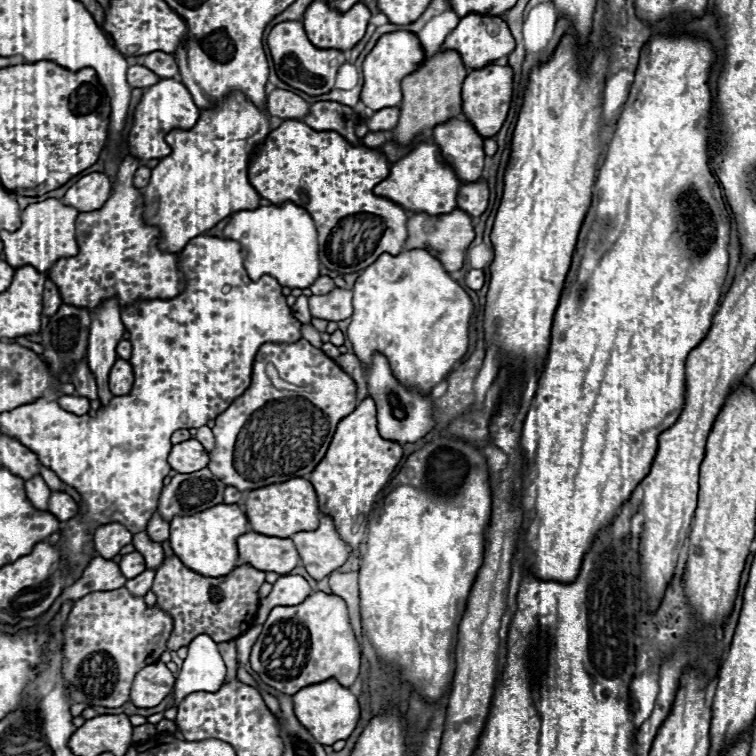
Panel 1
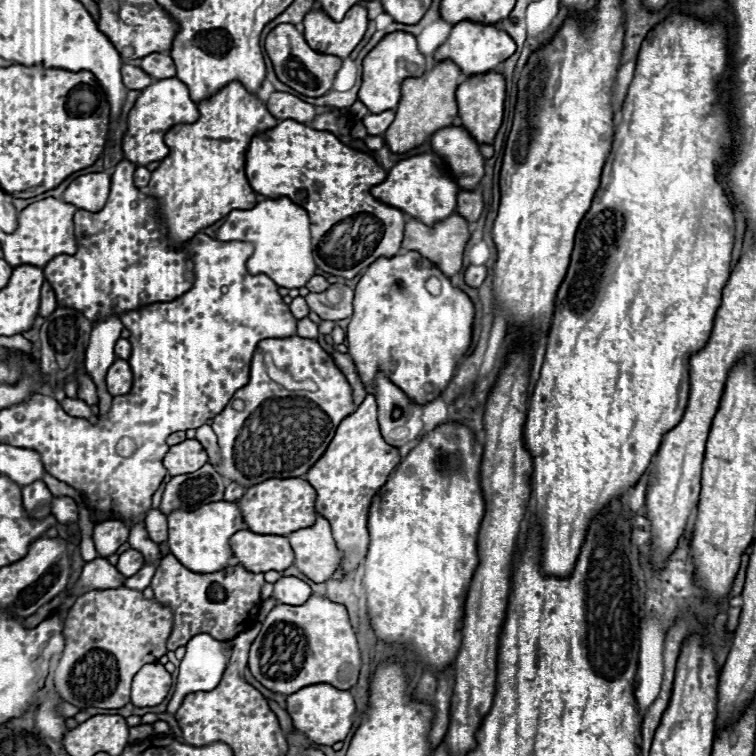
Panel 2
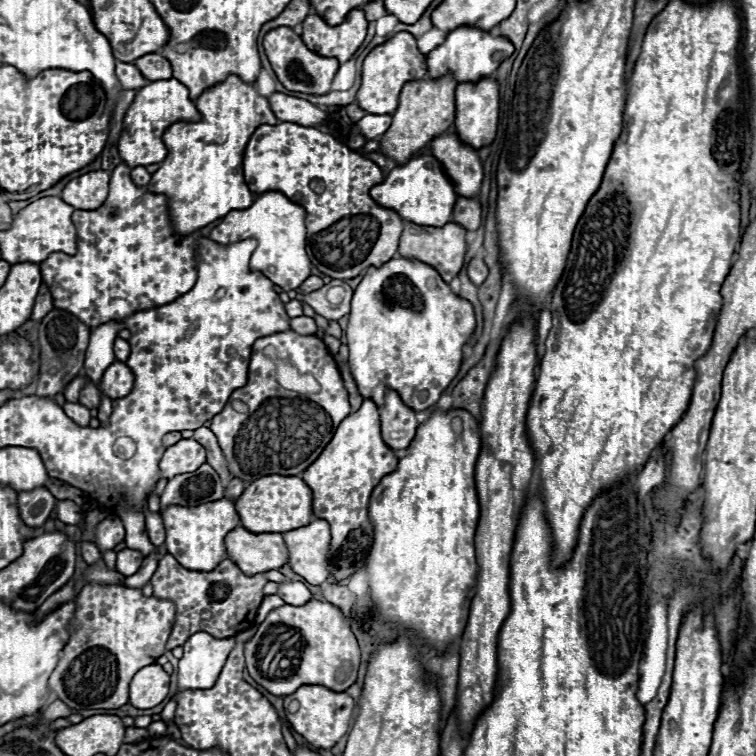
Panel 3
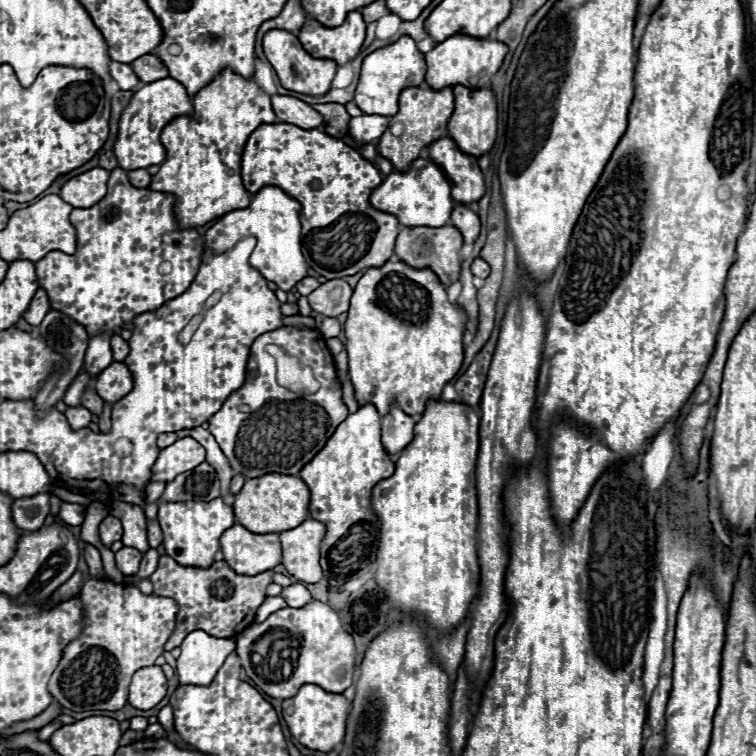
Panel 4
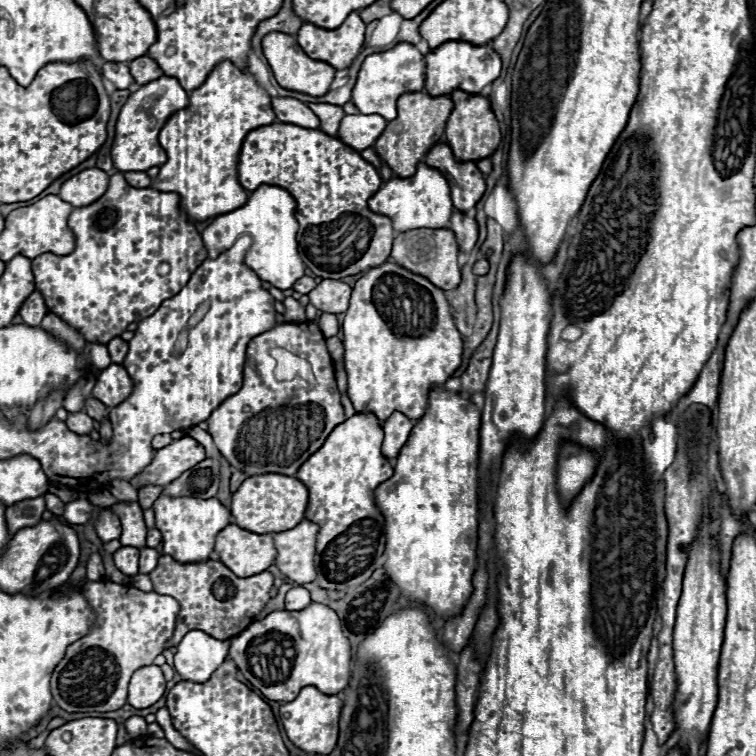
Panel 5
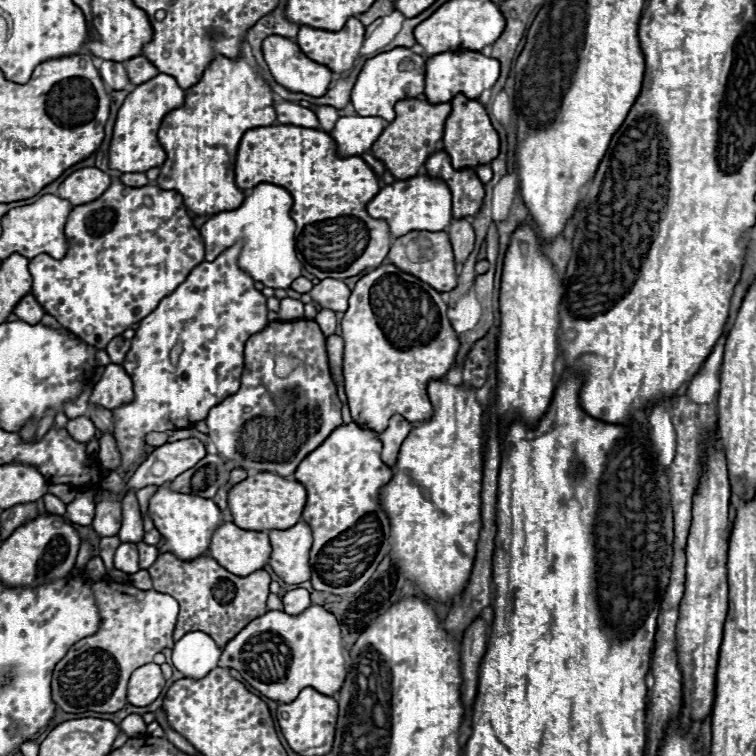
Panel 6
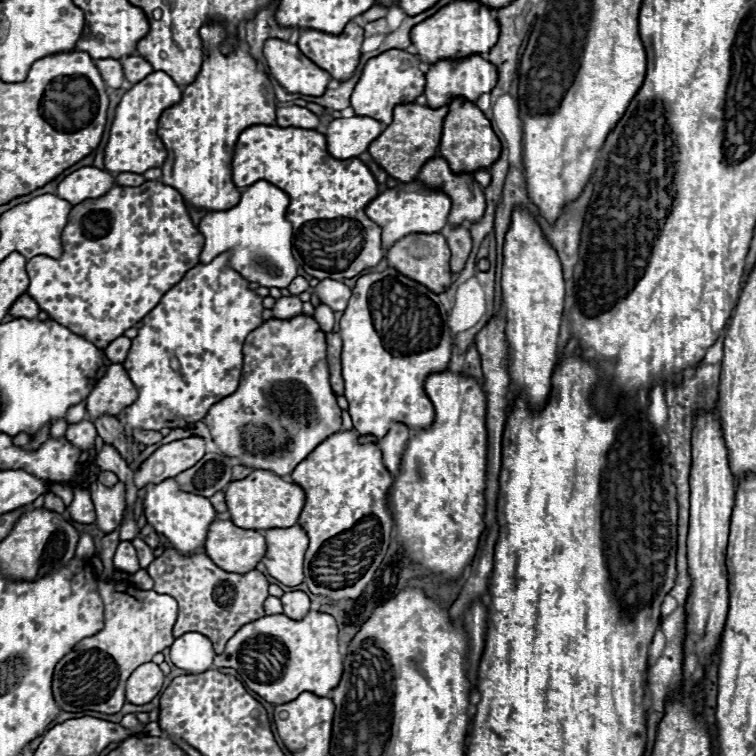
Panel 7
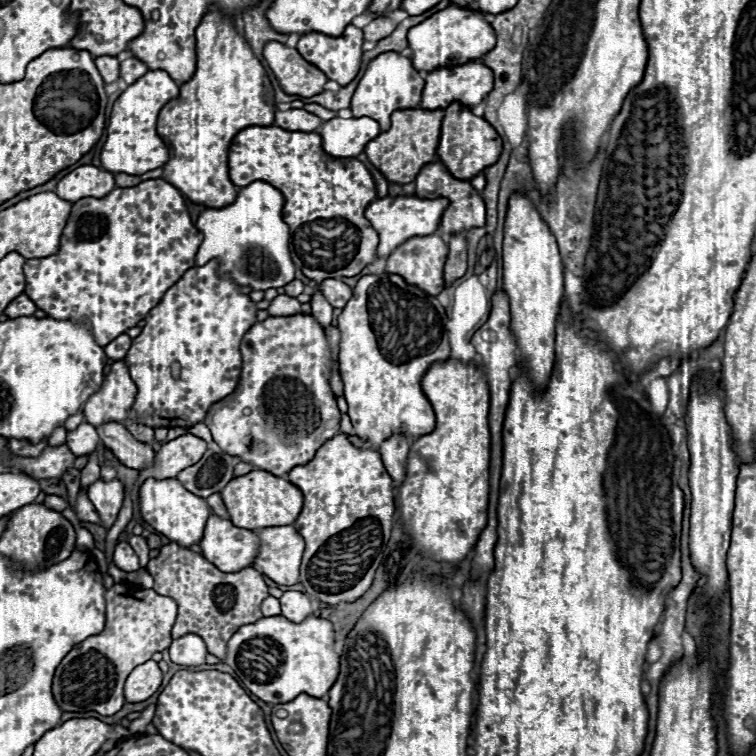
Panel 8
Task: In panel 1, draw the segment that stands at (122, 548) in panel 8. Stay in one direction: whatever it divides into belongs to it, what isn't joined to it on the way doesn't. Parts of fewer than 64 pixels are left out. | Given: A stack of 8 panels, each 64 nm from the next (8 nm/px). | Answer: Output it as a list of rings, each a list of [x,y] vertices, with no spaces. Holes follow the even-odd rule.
[[[132,552],[132,554],[122,556],[122,560],[120,560],[120,570],[122,570],[122,574],[124,574],[126,578],[136,578],[140,572],[146,570],[146,564],[144,564],[142,554]]]

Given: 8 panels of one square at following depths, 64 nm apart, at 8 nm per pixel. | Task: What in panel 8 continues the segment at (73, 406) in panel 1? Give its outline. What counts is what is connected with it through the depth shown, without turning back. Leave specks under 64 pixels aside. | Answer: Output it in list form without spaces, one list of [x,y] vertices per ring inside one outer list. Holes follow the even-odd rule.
[[[82,422],[76,430],[70,430],[70,432],[68,432],[66,444],[68,444],[68,448],[70,448],[76,456],[92,454],[92,452],[96,450],[96,444],[98,444],[96,428],[94,428],[92,424],[88,424],[88,422]]]

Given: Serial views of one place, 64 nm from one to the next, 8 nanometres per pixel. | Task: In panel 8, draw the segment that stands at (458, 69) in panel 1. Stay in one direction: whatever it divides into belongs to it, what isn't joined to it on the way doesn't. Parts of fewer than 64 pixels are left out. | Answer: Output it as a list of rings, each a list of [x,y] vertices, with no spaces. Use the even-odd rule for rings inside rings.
[[[424,108],[394,110],[390,130],[382,132],[372,142],[368,142],[364,152],[370,158],[370,162],[390,182],[410,184],[410,182],[414,182],[414,178],[422,166],[436,160],[436,148],[438,148],[438,140],[440,140],[442,118],[444,118],[444,110],[440,110],[440,112],[424,112]]]

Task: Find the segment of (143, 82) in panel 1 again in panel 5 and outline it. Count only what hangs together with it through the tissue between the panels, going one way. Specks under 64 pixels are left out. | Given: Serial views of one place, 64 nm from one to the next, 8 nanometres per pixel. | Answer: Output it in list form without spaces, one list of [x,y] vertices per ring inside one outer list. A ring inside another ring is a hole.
[[[106,62],[102,68],[104,78],[112,80],[118,90],[126,90],[130,84],[134,84],[134,76],[130,74],[128,64],[124,62]]]

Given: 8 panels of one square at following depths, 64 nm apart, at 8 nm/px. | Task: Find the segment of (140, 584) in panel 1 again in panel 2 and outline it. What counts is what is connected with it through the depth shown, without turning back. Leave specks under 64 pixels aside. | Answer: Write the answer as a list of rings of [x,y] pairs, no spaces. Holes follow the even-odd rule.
[[[146,564],[146,566],[136,574],[136,576],[126,578],[124,586],[126,586],[126,588],[132,588],[132,590],[142,592],[144,588],[148,588],[148,586],[150,586],[150,580],[152,580],[152,576],[154,576],[156,566],[158,566],[158,564]]]

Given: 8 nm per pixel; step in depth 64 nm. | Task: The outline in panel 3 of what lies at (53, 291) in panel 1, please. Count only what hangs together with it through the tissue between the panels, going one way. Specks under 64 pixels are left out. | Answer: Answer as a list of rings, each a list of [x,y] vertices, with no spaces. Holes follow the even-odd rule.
[[[42,284],[40,292],[38,292],[38,298],[36,298],[36,304],[34,304],[34,310],[32,310],[32,320],[42,320],[52,308],[54,308],[52,294],[50,294],[48,286]]]

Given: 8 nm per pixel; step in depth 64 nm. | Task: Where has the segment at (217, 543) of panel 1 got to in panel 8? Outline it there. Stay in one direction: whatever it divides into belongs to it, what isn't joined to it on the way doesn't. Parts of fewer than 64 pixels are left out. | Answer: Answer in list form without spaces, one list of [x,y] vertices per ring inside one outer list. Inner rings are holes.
[[[148,478],[140,486],[140,512],[142,512],[142,518],[158,534],[164,534],[170,542],[176,542],[182,548],[192,548],[202,540],[206,522],[212,516],[212,510],[206,504],[206,500],[188,492],[176,478],[166,478],[166,480]]]

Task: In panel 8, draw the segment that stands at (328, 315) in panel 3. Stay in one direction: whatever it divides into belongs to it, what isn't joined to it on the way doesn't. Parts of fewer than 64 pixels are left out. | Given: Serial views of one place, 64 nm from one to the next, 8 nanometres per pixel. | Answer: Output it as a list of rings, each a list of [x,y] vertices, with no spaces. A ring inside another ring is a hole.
[[[328,278],[324,282],[318,284],[316,288],[318,292],[322,292],[322,296],[334,306],[334,308],[344,308],[344,304],[352,298],[352,288],[340,280]]]

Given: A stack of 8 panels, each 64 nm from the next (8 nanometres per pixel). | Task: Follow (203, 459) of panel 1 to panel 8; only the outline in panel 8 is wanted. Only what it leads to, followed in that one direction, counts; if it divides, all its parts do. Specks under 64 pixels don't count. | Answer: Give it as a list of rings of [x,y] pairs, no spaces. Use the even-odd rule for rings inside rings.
[[[194,434],[170,440],[156,452],[152,466],[140,470],[138,484],[142,484],[148,478],[156,480],[176,478],[184,468],[196,464],[204,452],[206,452],[206,442]]]

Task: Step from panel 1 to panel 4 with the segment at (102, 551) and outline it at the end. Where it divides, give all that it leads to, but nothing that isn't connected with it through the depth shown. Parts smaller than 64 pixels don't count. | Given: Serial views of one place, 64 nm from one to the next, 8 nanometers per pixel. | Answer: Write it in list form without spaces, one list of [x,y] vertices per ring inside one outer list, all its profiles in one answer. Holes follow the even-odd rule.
[[[114,516],[104,518],[102,524],[100,524],[100,540],[102,540],[102,544],[106,548],[110,548],[112,542],[116,542],[120,538],[122,538],[122,524],[120,524],[120,520],[114,518]]]

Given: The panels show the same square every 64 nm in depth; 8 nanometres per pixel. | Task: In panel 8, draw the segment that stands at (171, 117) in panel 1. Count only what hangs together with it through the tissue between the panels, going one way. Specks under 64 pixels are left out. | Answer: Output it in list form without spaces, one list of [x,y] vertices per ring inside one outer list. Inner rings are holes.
[[[150,70],[134,84],[130,84],[116,104],[112,106],[112,116],[108,124],[108,138],[102,148],[102,168],[118,174],[134,174],[140,176],[144,172],[162,168],[168,162],[168,148],[162,138],[156,134],[156,118],[160,108],[174,100],[180,92],[180,86],[164,72],[164,70]]]

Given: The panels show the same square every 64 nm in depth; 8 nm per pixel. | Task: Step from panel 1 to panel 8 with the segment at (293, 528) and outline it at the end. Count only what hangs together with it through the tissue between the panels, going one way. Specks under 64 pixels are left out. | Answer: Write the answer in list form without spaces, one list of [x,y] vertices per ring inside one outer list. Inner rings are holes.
[[[252,470],[246,476],[232,478],[220,494],[222,494],[222,500],[228,508],[230,520],[238,528],[246,528],[246,530],[260,530],[260,528],[270,528],[270,526],[294,524],[296,516],[300,514],[302,500],[304,500],[300,496],[300,488],[296,488],[294,484],[288,484],[288,480],[272,476],[270,472],[264,472],[264,470]]]

